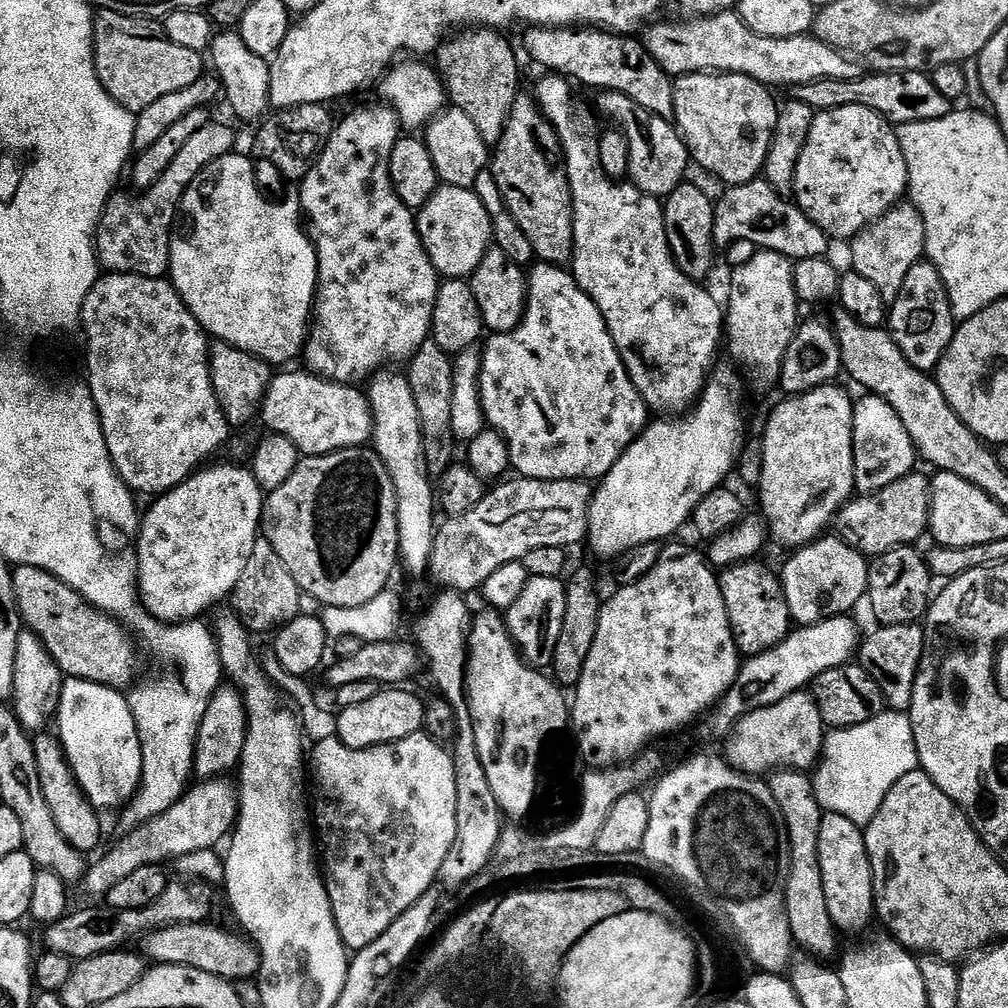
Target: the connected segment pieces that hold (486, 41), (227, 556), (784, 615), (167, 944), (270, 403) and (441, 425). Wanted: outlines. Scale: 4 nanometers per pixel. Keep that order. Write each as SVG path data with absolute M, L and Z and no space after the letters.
M477 27L475 31L468 30L453 36L456 36L453 40L452 37L445 39L434 56L435 67L444 81L447 99L451 103L453 100L456 103L453 105L464 112L474 126L478 126L489 146L495 146L502 138L521 91L520 64L516 61L516 52L508 45L504 37L507 35L490 28Z
M236 464L207 468L189 476L171 492L163 493L153 503L157 504L149 512L143 513L140 535L134 544L134 560L138 565L138 596L143 611L153 619L173 626L203 617L203 612L211 604L220 604L235 593L255 542L262 536L266 496L251 471Z
M747 562L723 569L719 577L722 598L726 602L726 614L734 634L736 649L741 657L757 656L785 640L793 631L794 621L786 606L784 586L780 577L764 564Z
M212 922L175 924L169 928L145 932L139 937L138 948L149 961L156 964L181 964L229 982L237 982L236 980L248 980L251 976L253 979L260 970L260 953L257 952L256 945L251 939L240 936L235 936L224 928L215 928Z
M284 370L281 374L273 375L271 384L268 385L268 393L264 395L264 406L262 409L262 421L264 420L264 424L268 427L267 431L269 433L275 434L277 436L285 436L286 438L290 438L290 442L294 442L294 446L297 448L299 452L301 452L305 457L308 458L323 458L325 456L329 456L331 452L346 452L349 450L360 450L367 445L369 441L372 439L372 408L368 404L368 397L365 395L363 391L360 392L359 387L349 386L347 384L338 384L334 380L325 380L319 376L313 376L311 374L305 374L303 371L300 372L288 372L292 370Z
M427 340L412 357L407 369L411 390L418 405L419 420L423 427L424 456L429 473L439 476L453 463L455 436L452 435L453 422L453 359L436 343Z

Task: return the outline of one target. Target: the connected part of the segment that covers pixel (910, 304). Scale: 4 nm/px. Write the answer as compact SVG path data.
M921 262L906 274L906 282L890 308L890 331L902 354L922 373L937 371L956 337L958 321L938 270L930 262Z

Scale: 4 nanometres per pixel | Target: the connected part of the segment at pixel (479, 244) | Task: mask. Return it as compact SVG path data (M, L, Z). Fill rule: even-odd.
M445 184L437 187L436 193L426 202L424 208L419 209L416 216L416 229L420 235L422 246L441 277L450 280L468 280L476 273L482 258L493 247L492 223L490 214L486 214L486 206L482 206L482 198L471 188L459 188Z

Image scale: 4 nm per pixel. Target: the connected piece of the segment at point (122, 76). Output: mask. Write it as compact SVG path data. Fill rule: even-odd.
M101 11L94 20L96 38L96 73L104 89L110 93L123 108L133 114L146 111L154 102L166 98L166 94L178 94L178 90L186 90L186 86L194 86L206 72L206 60L194 50L186 50L186 46L178 46L170 42L162 34L159 23L142 16L123 16L117 12Z

